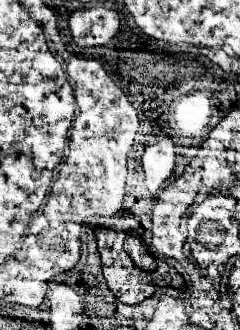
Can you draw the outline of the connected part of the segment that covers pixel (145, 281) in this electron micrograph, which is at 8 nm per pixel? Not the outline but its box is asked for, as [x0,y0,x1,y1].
[95,227,185,305]

